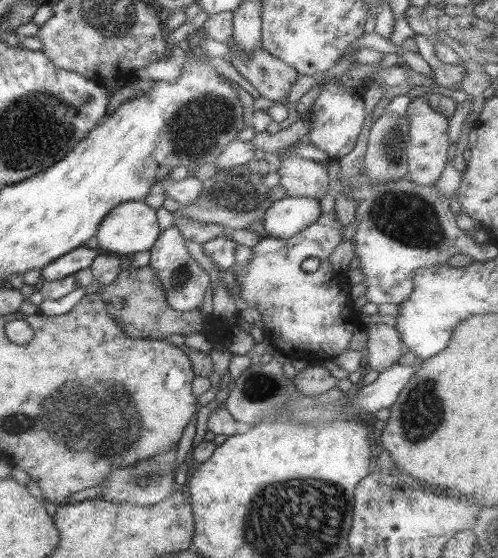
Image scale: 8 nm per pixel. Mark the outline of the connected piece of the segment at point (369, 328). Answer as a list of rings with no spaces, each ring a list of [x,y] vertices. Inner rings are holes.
[[[384,323],[363,325],[367,342],[363,350],[365,362],[379,373],[388,369],[401,356],[401,341],[395,326]]]

